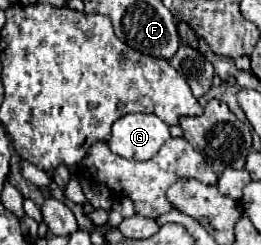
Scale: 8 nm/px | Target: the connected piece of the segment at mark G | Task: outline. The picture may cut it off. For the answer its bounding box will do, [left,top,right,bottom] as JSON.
[107,114,169,160]

